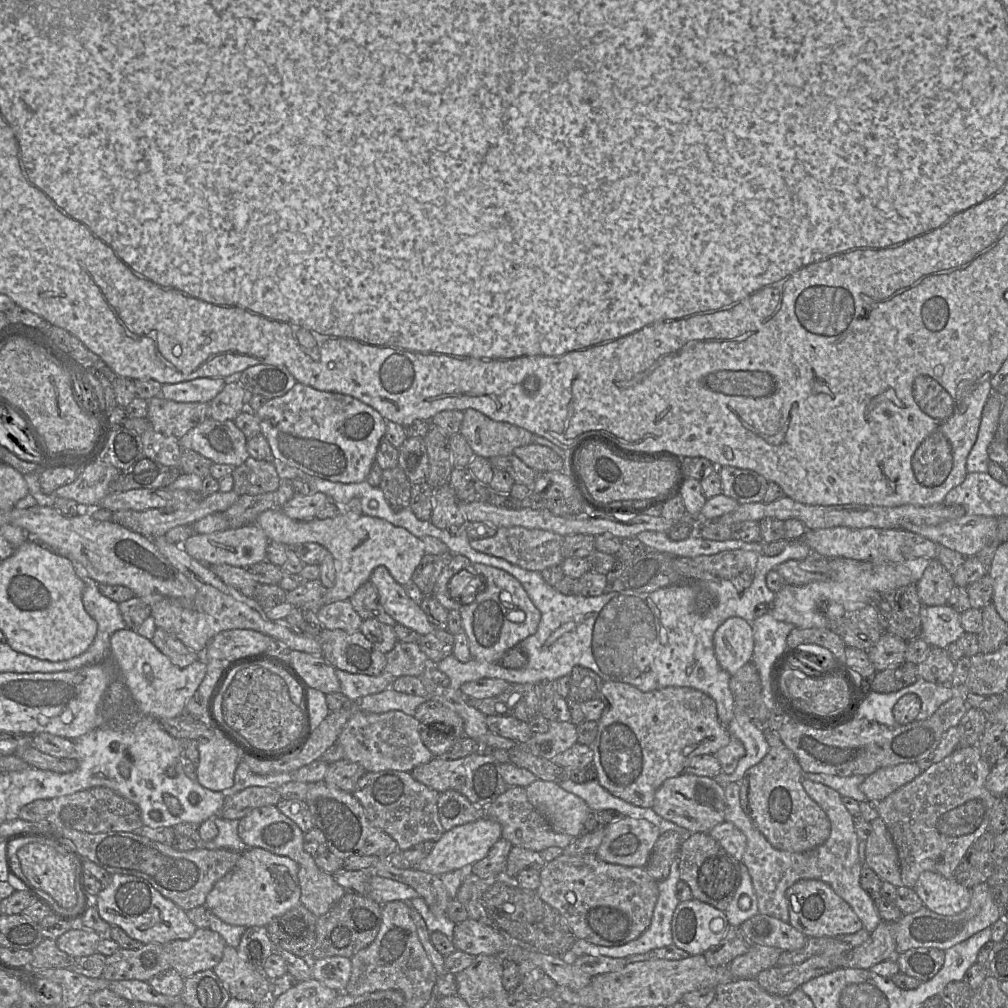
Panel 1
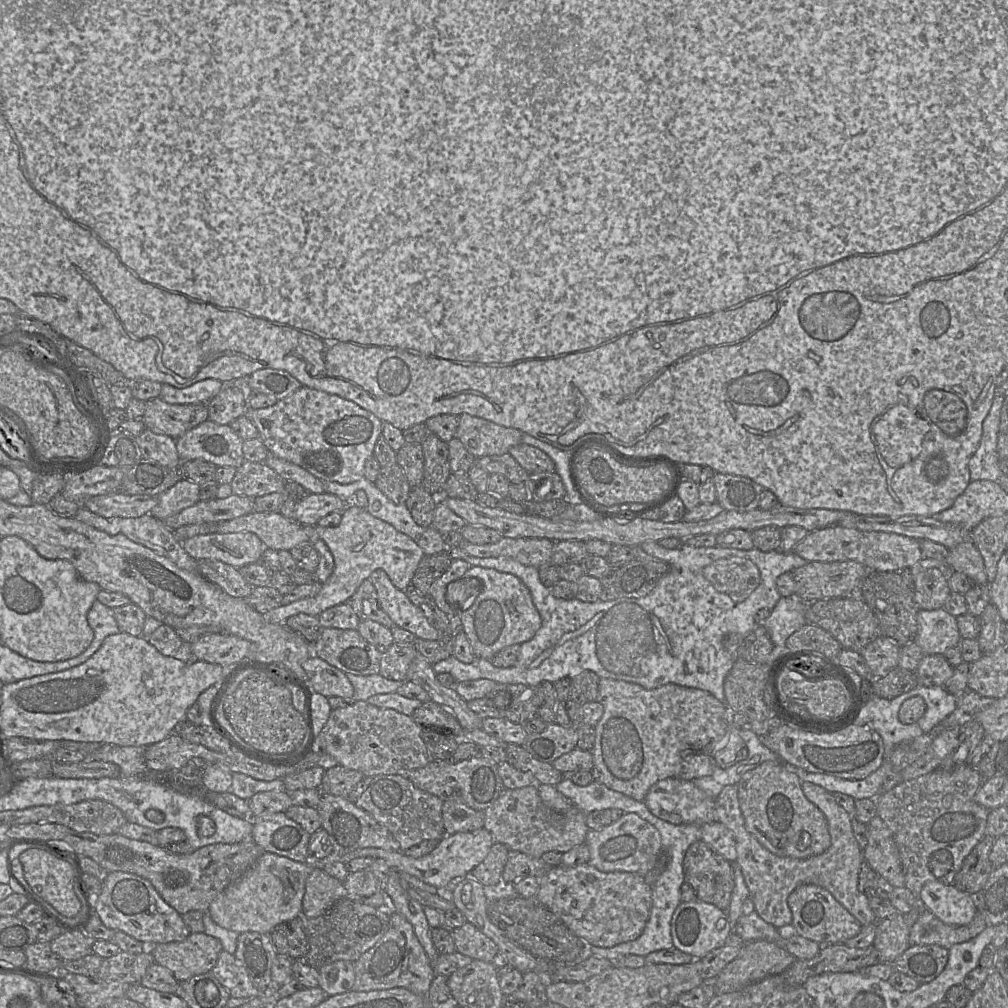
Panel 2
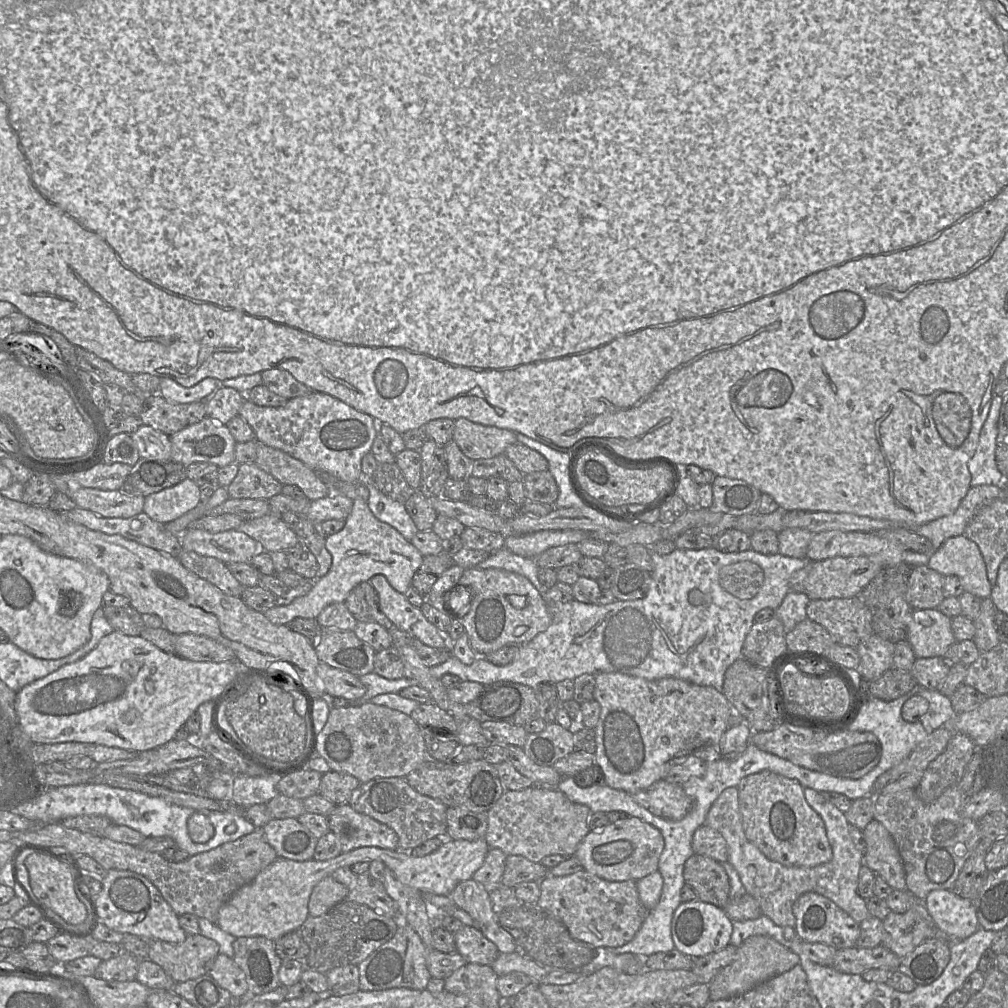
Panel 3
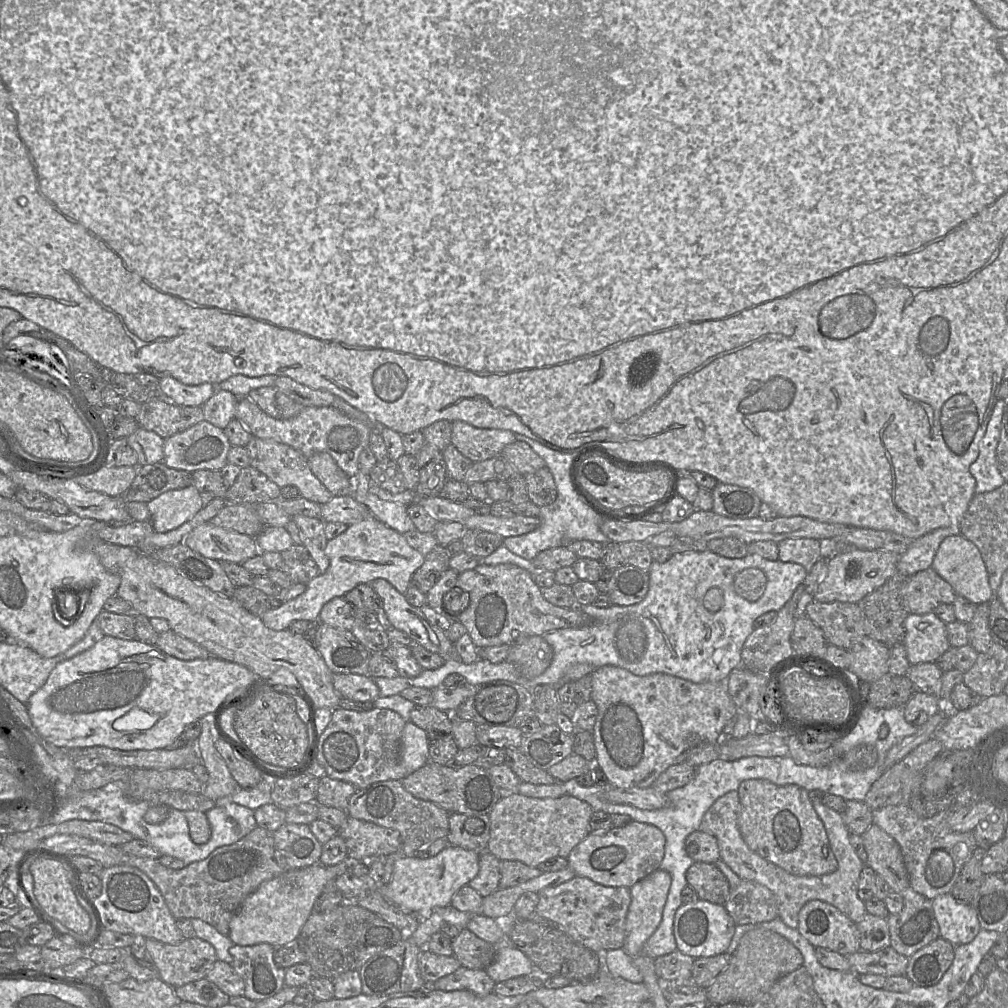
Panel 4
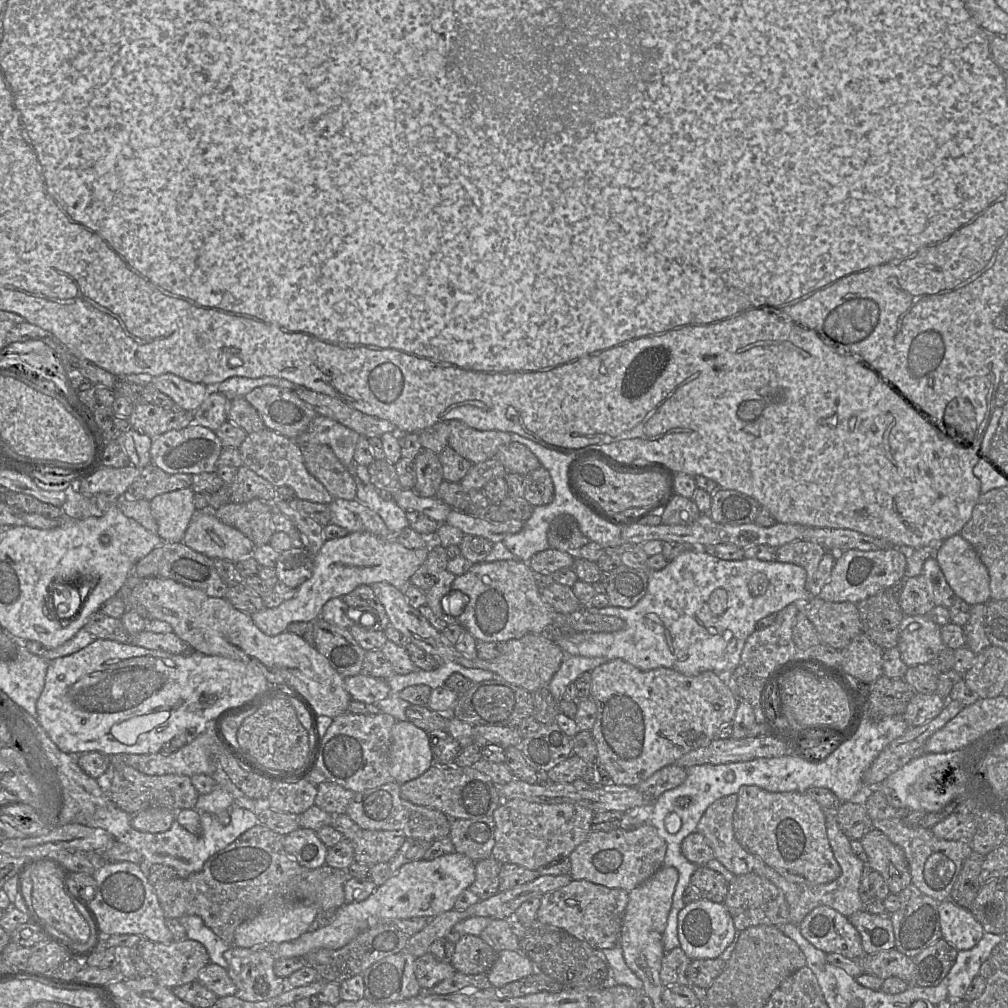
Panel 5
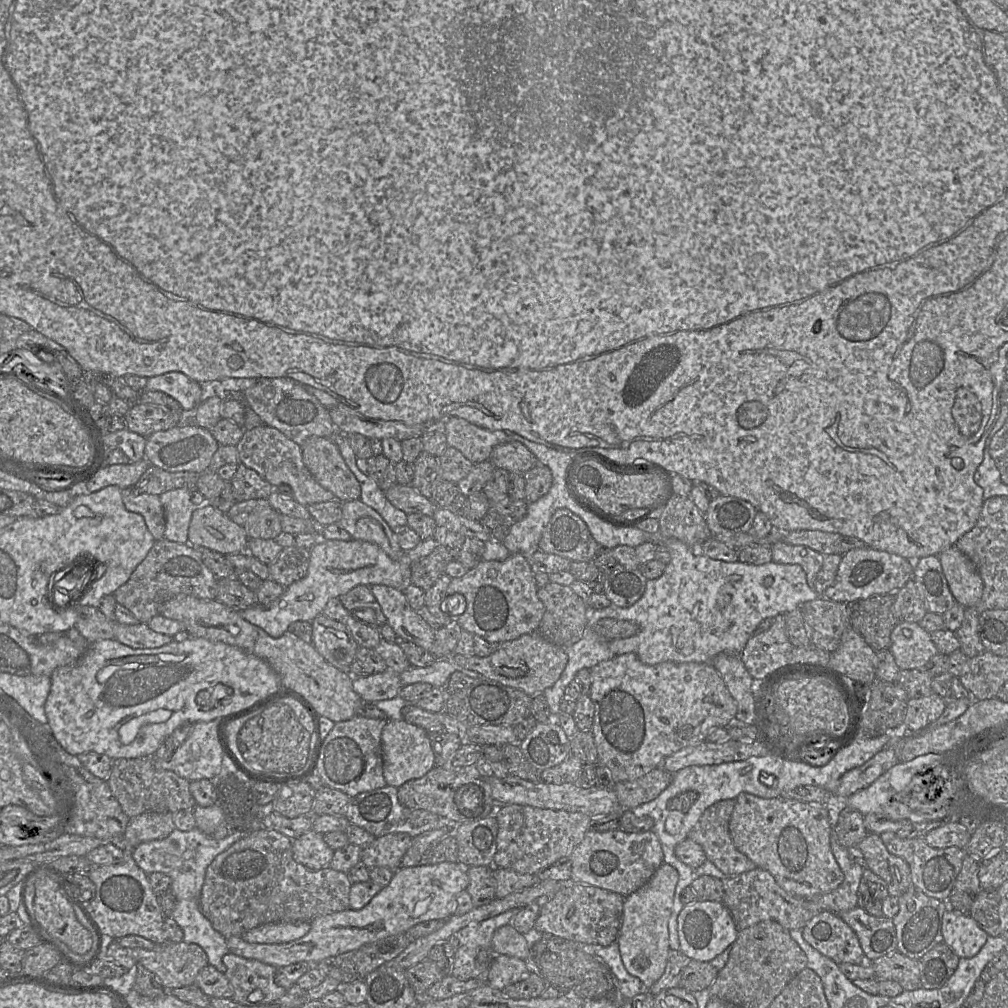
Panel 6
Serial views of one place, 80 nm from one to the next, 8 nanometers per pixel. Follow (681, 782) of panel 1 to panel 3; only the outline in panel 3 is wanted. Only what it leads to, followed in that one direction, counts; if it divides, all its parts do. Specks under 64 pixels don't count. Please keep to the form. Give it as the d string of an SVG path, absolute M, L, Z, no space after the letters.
M661 779L648 788L632 795L633 799L655 816L678 821L684 818L693 806L682 784Z

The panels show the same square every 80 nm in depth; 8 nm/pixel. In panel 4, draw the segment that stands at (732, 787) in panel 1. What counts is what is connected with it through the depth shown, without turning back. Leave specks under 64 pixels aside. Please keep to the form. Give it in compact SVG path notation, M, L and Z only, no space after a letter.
M730 791L718 798L704 814L699 830L711 834L717 839L720 858L741 880L757 882L773 892L777 900L778 917L787 926L797 929L799 911L811 900L822 900L833 905L857 924L867 913L865 902L858 897L858 883L864 863L850 843L850 832L843 822L842 815L818 799L812 799L812 804L824 824L831 849L838 863L836 871L830 874L821 876L794 875L750 849L742 838L738 827L738 791Z

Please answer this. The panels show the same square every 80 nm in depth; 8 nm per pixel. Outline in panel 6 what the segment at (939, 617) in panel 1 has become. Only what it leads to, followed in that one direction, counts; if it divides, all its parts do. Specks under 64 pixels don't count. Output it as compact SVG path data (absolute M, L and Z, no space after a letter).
M898 622L891 633L889 648L900 670L924 668L937 648L931 634L916 622Z

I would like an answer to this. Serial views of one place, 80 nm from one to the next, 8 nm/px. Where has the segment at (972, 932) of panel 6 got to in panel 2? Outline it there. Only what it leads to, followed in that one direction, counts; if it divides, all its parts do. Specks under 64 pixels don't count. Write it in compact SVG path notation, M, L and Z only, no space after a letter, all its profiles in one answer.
M940 882L926 883L919 895L925 908L951 926L969 924L976 915L975 897Z

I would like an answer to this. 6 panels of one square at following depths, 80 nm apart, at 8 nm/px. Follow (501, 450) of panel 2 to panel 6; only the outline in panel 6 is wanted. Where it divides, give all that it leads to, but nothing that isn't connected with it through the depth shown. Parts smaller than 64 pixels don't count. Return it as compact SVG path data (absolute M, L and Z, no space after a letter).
M459 418L445 420L448 447L460 451L473 464L490 461L493 449L508 441L504 430L489 430Z

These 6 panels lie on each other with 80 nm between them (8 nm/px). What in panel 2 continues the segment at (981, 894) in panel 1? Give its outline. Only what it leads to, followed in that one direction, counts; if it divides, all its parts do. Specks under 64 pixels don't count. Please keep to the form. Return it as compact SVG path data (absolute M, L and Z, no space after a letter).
M925 910L910 930L910 945L939 945L949 949L955 944L969 941L987 927L983 916L977 911L973 920L964 926L951 926Z

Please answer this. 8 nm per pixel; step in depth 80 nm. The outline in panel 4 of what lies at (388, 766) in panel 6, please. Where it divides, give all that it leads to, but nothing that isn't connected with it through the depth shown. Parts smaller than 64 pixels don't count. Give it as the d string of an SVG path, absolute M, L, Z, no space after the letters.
M407 721L400 739L400 759L409 775L429 762L427 732Z

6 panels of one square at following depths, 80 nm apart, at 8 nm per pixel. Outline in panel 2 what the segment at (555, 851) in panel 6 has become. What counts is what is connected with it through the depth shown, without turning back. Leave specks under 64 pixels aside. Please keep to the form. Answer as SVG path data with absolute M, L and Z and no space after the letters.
M538 784L506 789L484 810L484 828L492 835L494 843L501 843L512 851L519 851L534 858L541 858L547 852L565 853L584 844L589 832L586 813L577 807L571 807L566 812L552 810L541 800L537 787Z

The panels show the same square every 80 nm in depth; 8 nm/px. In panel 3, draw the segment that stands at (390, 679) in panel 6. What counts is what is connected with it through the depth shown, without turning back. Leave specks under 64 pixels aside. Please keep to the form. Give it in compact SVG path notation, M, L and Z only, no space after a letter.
M319 662L317 675L324 685L325 696L328 699L334 697L360 699L365 694L365 687L359 677L349 672Z

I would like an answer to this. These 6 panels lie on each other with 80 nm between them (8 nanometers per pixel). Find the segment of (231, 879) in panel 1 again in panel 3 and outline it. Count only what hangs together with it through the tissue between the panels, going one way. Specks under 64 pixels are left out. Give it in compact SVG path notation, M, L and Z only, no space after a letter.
M278 857L220 907L216 924L235 938L260 936L274 942L302 926L309 916L308 901L313 888L340 867L349 864L332 859L298 862Z

